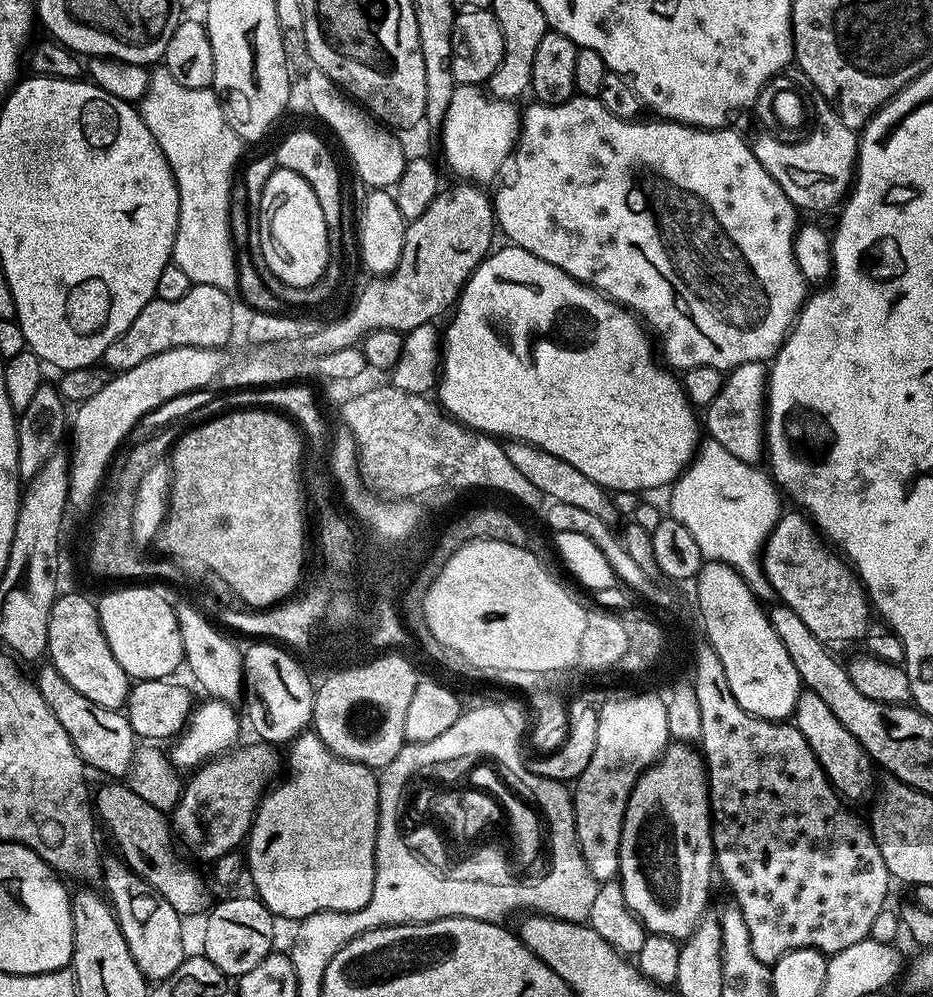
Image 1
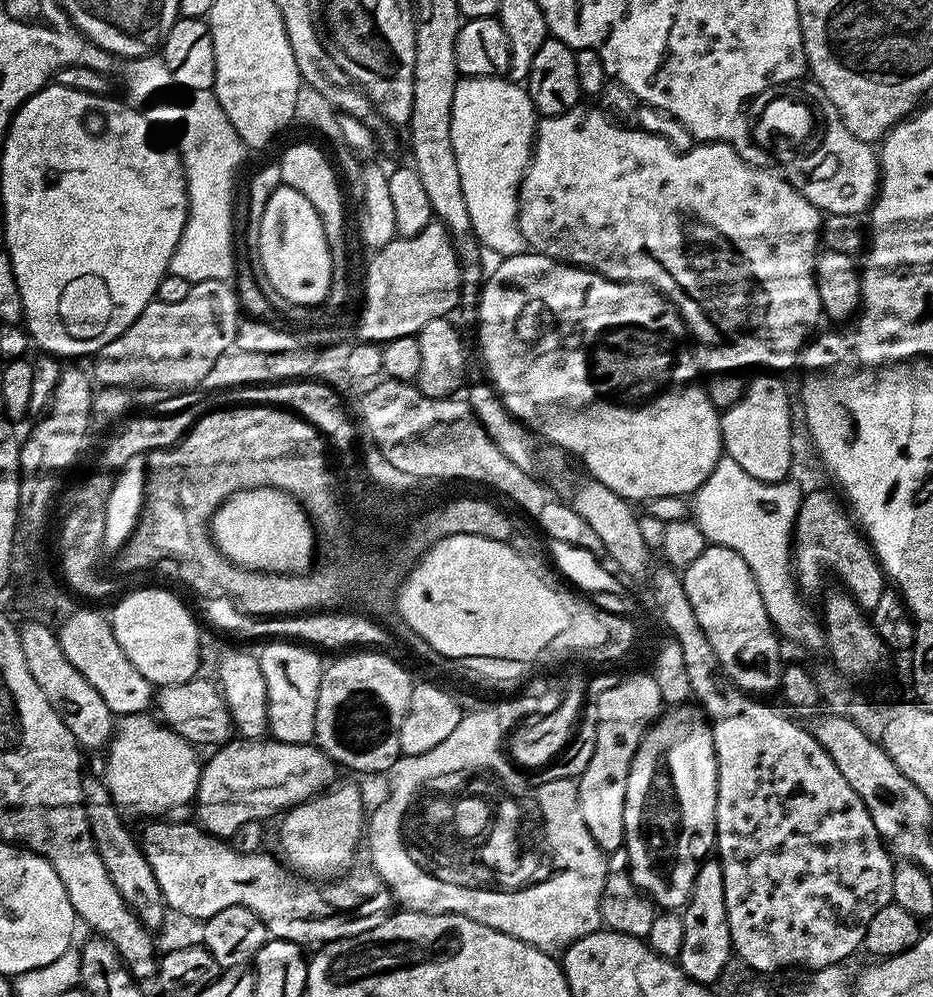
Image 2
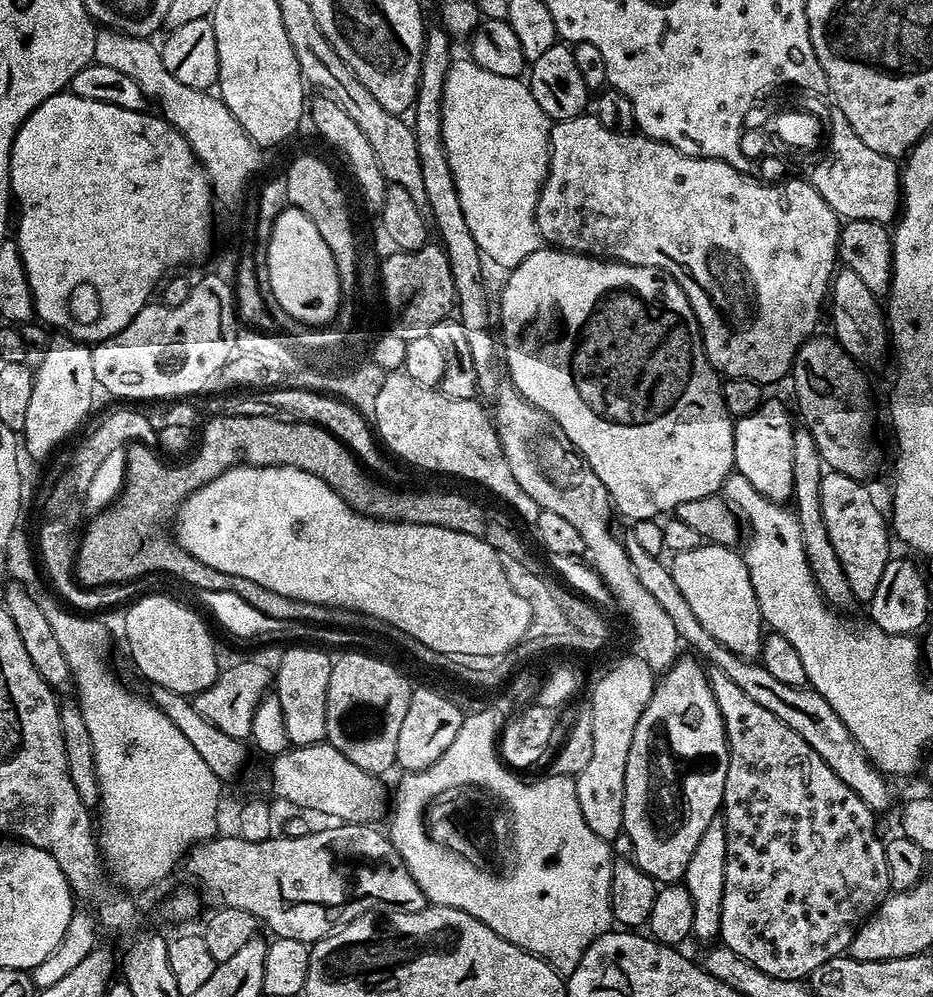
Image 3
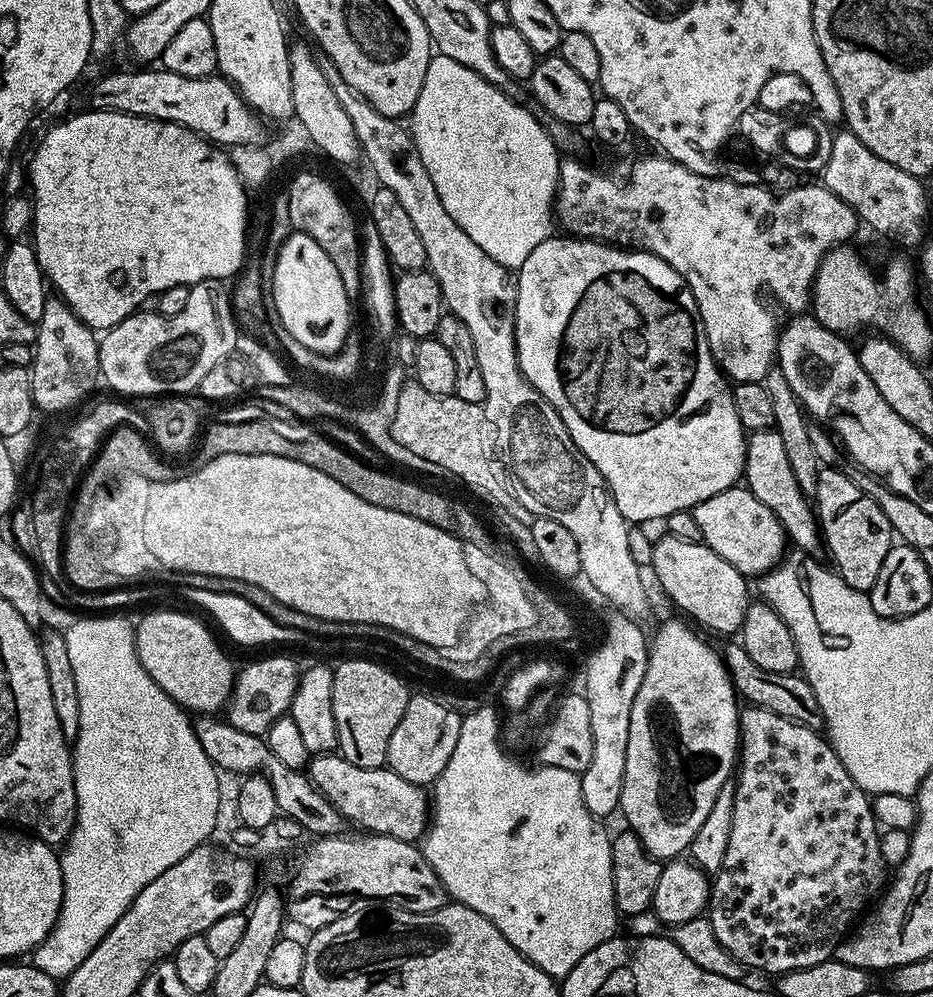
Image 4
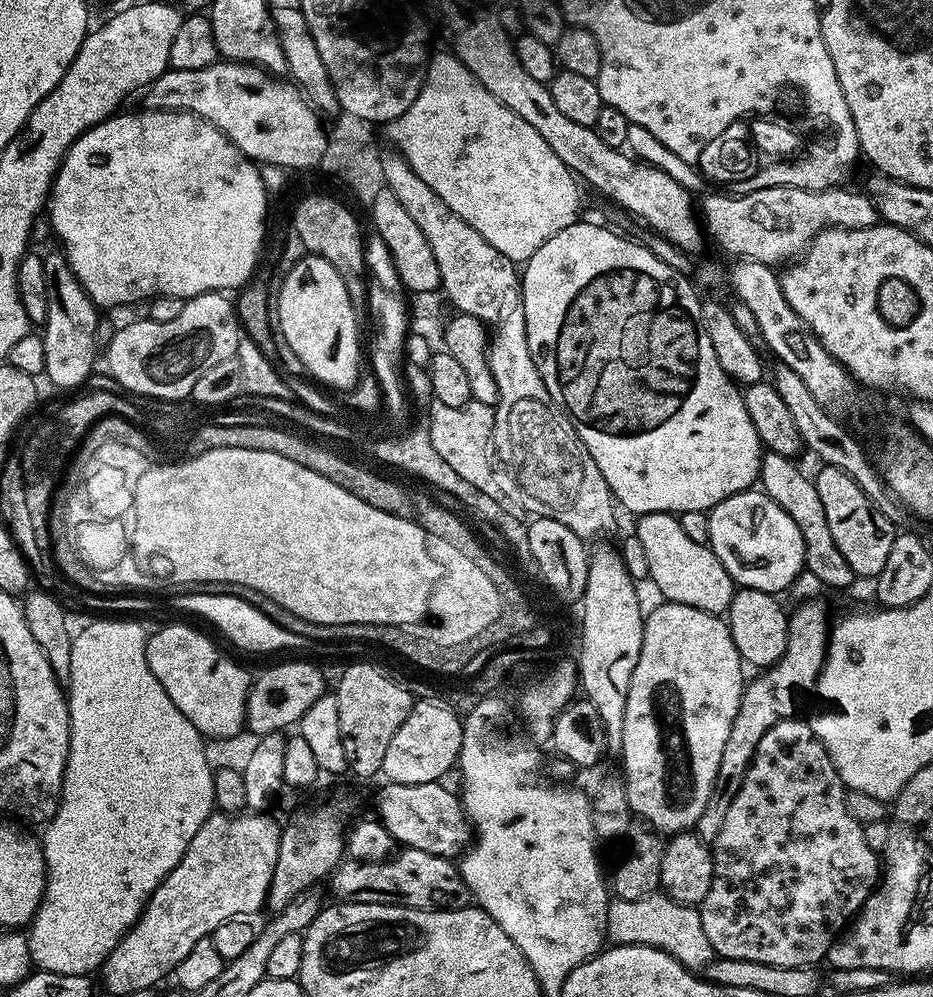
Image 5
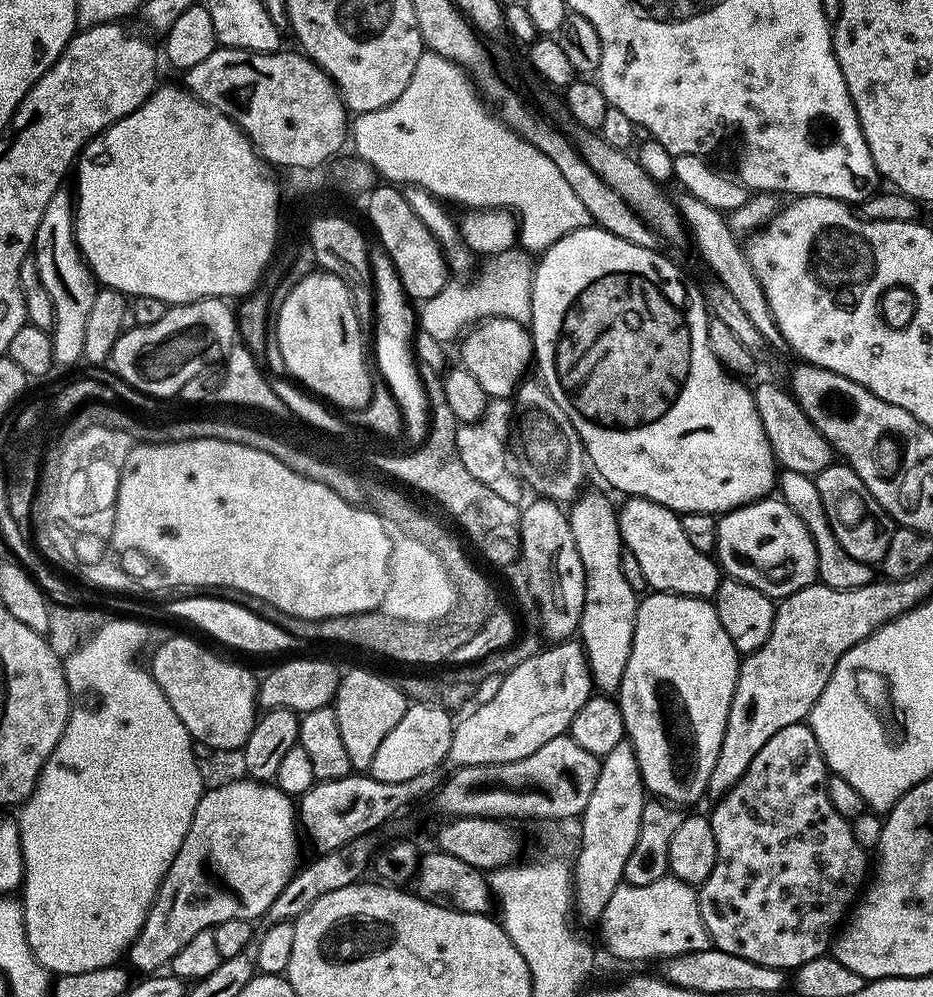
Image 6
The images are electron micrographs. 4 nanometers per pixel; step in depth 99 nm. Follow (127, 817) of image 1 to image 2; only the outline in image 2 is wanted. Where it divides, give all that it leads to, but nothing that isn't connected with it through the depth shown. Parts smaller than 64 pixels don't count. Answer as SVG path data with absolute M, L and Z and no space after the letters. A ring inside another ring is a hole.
M156 818L145 823L148 825L138 832L138 843L160 887L163 903L173 912L206 921L218 914L218 910L242 906L262 918L269 937L289 940L301 946L319 946L328 944L331 940L362 934L381 924L393 911L392 891L385 886L379 875L371 870L352 870L339 878L313 882L308 878L297 878L275 855L267 856L267 851L238 853L227 839L209 836L195 822L171 824L172 822L168 818Z

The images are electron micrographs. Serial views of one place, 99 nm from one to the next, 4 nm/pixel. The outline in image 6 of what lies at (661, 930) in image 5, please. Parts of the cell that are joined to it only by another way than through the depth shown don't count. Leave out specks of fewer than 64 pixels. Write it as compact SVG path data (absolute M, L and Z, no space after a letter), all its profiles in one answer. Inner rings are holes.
M671 874L646 886L621 882L618 890L610 894L610 902L606 902L606 910L602 910L598 927L609 954L620 960L636 960L639 956L667 958L710 947L697 889Z

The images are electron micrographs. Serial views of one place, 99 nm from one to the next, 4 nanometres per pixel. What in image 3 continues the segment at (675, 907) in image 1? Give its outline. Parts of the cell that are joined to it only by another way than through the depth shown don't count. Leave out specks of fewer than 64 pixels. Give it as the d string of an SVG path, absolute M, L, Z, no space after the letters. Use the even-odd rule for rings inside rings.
M681 655L668 671L657 679L655 688L652 689L652 697L642 710L642 718L638 718L638 726L634 726L634 742L630 742L630 758L626 758L626 794L624 795L624 831L623 835L630 838L632 843L631 855L634 857L637 866L650 878L656 880L657 885L674 884L683 881L686 874L686 865L690 862L690 854L698 847L698 841L702 839L702 833L706 826L717 819L724 803L724 787L726 786L726 766L728 765L728 739L722 722L722 714L718 710L718 702L714 698L714 690L708 681L708 673L705 665L699 659L691 655Z

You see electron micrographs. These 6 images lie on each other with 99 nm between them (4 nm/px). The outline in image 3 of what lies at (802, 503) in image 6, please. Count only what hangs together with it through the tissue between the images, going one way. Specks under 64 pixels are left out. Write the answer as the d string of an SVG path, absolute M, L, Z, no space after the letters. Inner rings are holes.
M765 399L754 414L739 417L732 425L734 434L734 468L746 478L758 494L770 498L775 504L787 505L794 490L794 423L788 408L780 400Z

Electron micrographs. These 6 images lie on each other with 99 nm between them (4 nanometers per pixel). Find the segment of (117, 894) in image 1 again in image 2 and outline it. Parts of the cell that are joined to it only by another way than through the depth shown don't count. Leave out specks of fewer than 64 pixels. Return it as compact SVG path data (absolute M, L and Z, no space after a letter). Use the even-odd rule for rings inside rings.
M90 774L83 775L82 794L91 837L94 838L95 848L106 865L111 881L122 894L123 900L136 911L145 927L150 930L159 929L166 911L165 905L161 903L160 887L135 835L133 832L131 834L125 824L119 805L113 802L107 783L101 777L98 779Z

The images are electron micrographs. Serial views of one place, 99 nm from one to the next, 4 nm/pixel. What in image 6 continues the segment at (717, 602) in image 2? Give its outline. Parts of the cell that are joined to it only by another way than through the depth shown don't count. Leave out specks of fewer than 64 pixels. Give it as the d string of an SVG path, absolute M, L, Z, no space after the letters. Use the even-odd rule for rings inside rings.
M629 496L619 505L620 536L624 540L624 547L638 562L644 575L645 585L658 592L673 592L679 596L698 596L701 598L715 597L722 579L722 569L709 553L694 550L694 546L686 539L682 531L680 516L670 511L658 502L650 502L641 496Z

